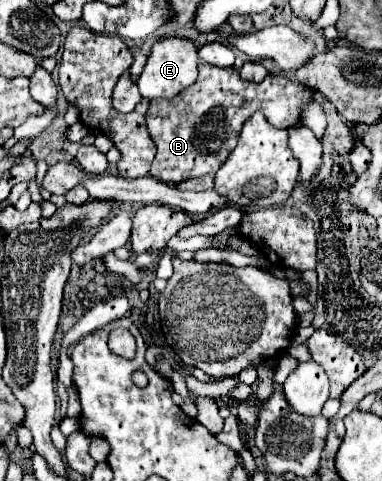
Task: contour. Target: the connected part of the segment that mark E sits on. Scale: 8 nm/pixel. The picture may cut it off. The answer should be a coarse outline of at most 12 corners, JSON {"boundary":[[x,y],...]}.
{"boundary":[[187,38],[159,40],[137,80],[143,98],[173,98],[197,80]]}

